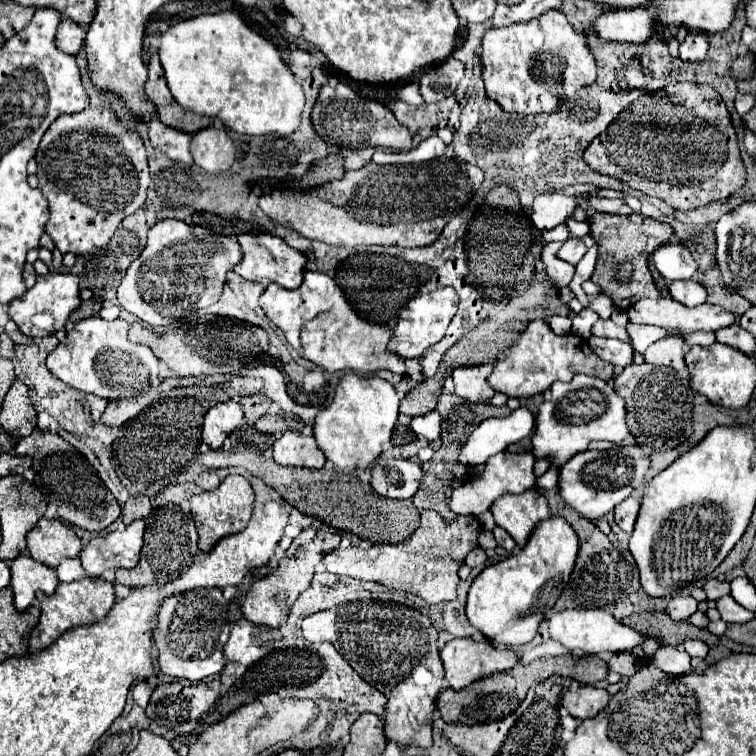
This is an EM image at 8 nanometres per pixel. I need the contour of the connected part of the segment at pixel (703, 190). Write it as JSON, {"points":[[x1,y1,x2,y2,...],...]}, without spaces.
{"points":[[677,83,663,87,649,95,647,103,635,101,627,105,617,119,597,135,591,145,585,149,585,161,591,169,607,173,631,189,639,189,645,195,663,199,673,209,695,209,717,199,735,195,745,185,745,165,737,145,737,133,731,125,729,111,721,95,699,83]]}

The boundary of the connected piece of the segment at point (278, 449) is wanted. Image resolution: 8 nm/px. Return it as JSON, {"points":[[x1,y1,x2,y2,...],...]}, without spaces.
{"points":[[285,431,273,443,273,461,277,465,321,469,325,463,323,451,317,449,313,437,303,437,297,431]]}

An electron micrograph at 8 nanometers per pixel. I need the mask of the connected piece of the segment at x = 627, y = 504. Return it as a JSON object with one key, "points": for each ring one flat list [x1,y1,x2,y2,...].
{"points":[[627,497,627,501,623,501,615,507,615,521,625,533,633,531,639,507,641,507,641,499,635,499,635,497]]}

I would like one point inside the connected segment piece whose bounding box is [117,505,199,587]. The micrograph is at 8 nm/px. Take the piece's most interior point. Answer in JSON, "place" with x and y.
{"place":[171,540]}

